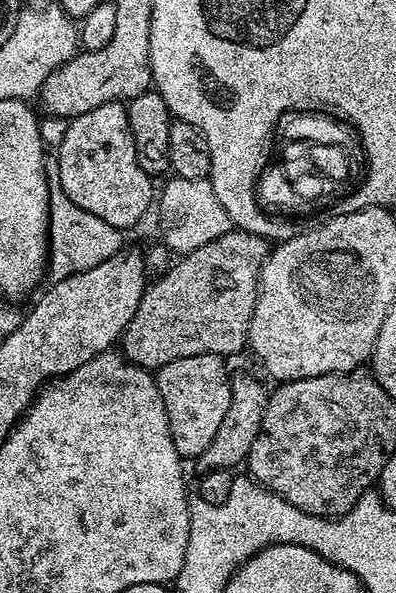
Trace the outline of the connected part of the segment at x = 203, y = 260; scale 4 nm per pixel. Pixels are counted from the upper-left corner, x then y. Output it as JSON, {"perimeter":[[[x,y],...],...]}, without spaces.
{"perimeter":[[[234,228],[173,261],[169,270],[145,289],[130,324],[124,329],[124,357],[155,372],[170,364],[170,360],[203,354],[229,356],[245,349],[256,294],[260,291],[260,273],[269,253],[270,243],[265,238]]]}

